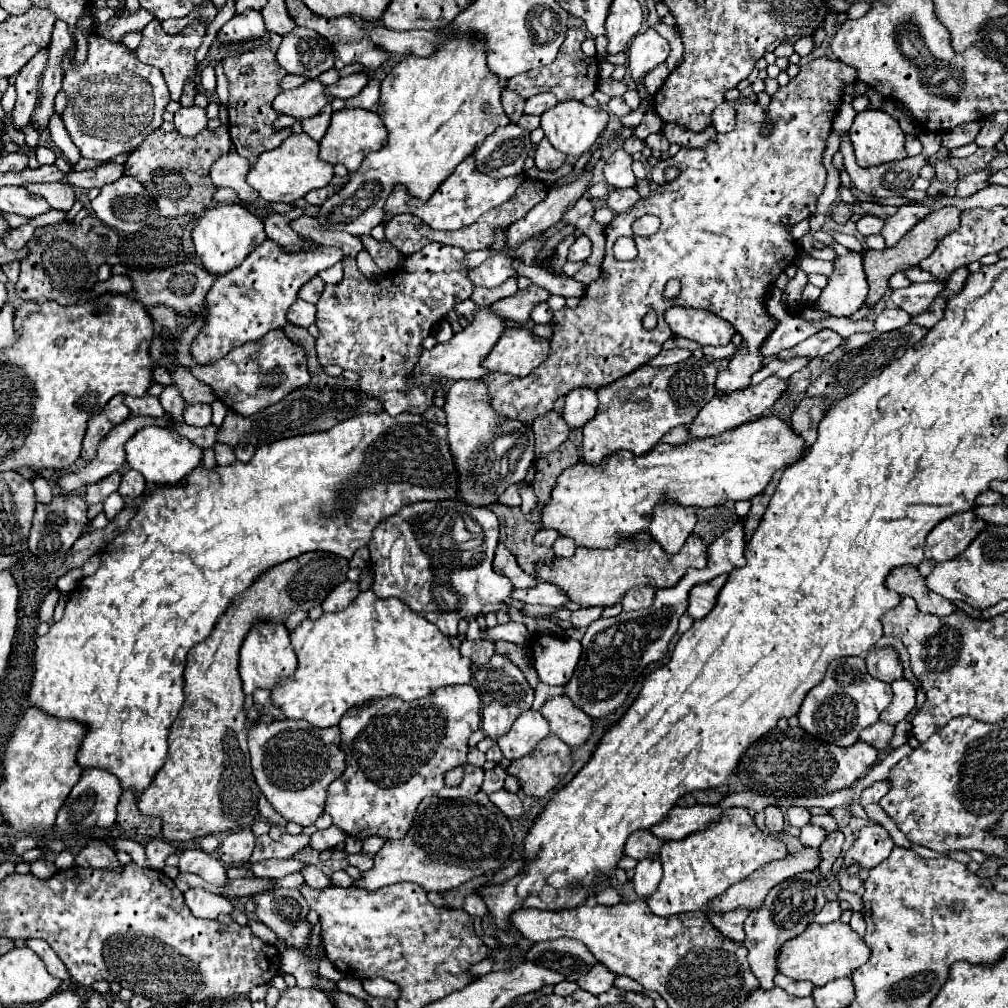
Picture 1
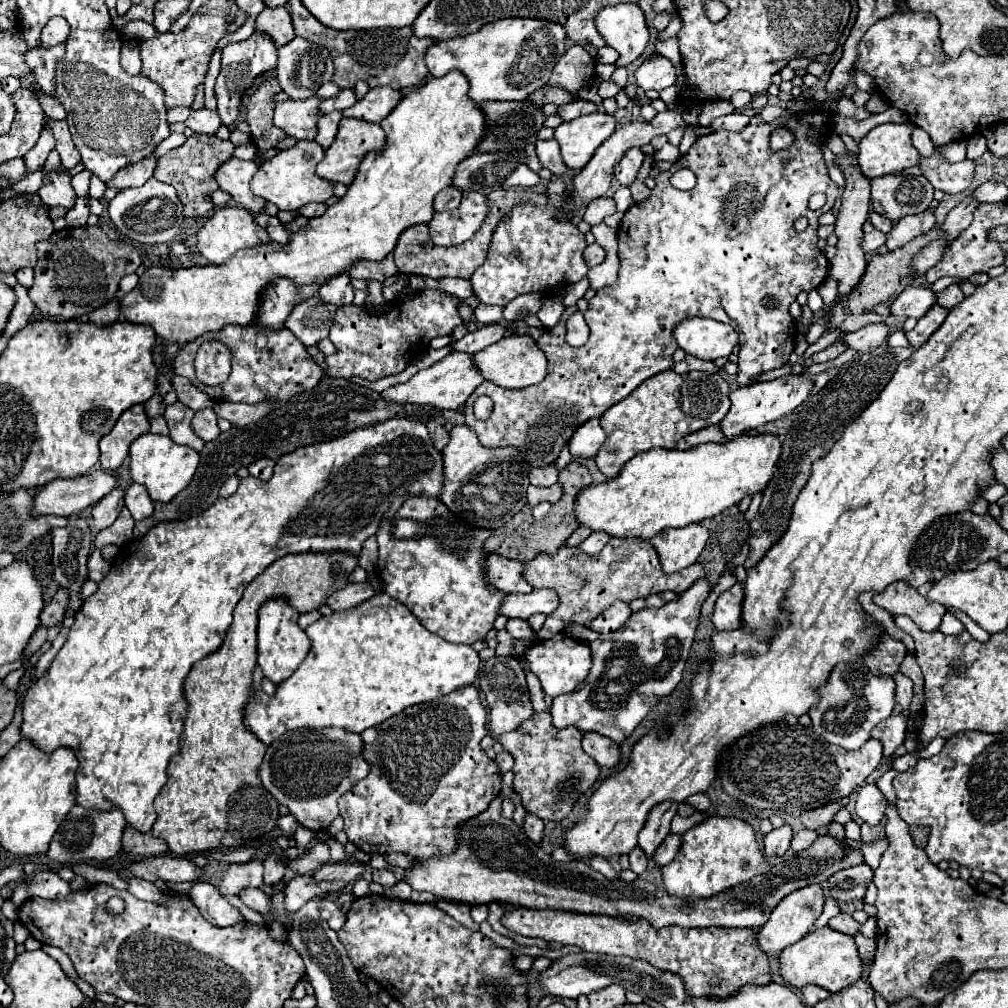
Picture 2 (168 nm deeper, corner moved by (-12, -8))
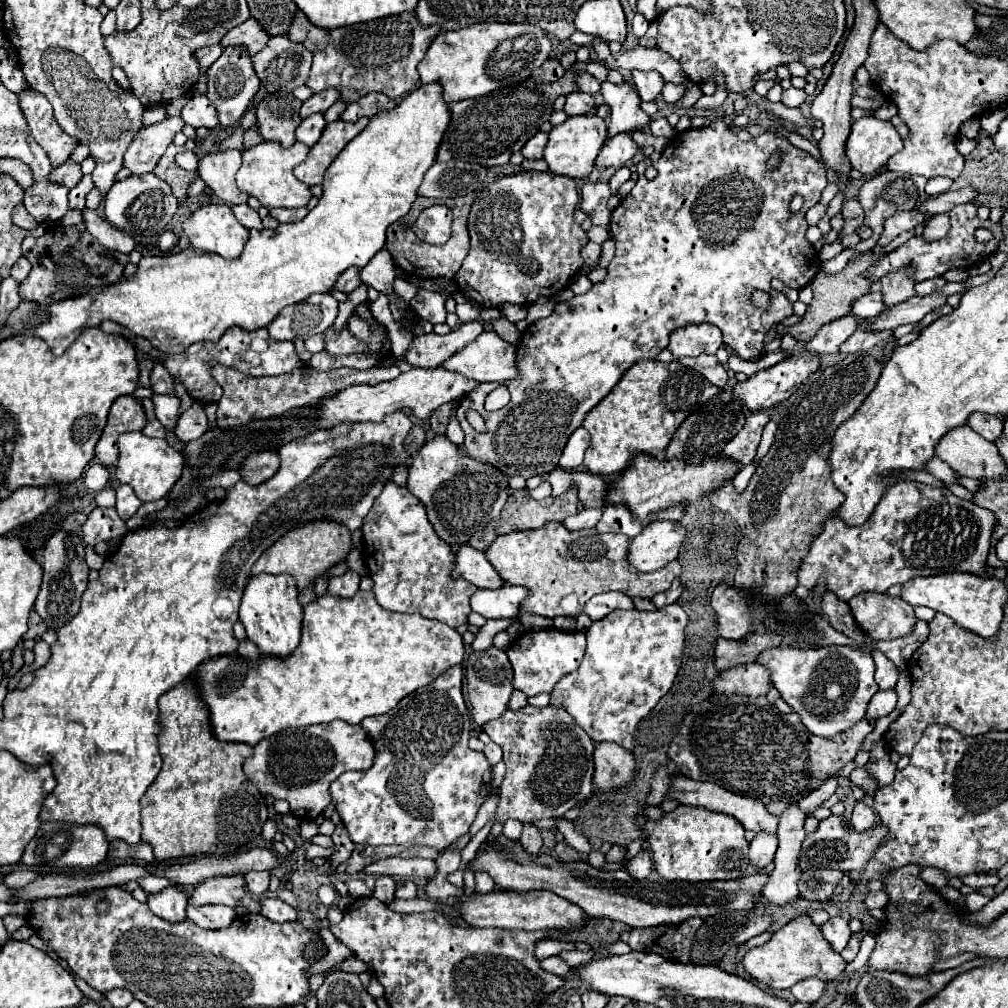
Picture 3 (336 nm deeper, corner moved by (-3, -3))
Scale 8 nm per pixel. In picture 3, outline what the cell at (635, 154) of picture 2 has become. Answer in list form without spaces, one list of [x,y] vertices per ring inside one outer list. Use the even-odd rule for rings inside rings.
[[[617,134],[611,140],[607,140],[595,160],[595,166],[599,170],[605,168],[623,168],[635,154],[639,146],[631,140],[629,134]]]

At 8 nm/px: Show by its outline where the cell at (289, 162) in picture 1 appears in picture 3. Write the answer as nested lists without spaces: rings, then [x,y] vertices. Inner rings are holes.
[[[263,142],[259,146],[243,150],[243,164],[237,172],[237,186],[239,190],[255,196],[265,208],[301,208],[307,206],[311,188],[295,178],[293,168],[301,164],[309,156],[309,146],[295,142],[291,148],[283,148],[279,142]]]

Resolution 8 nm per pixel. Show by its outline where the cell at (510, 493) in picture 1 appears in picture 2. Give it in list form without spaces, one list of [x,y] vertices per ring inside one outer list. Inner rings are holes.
[[[554,483],[552,487],[528,487],[528,505],[534,507],[538,501],[550,501],[556,503],[562,497],[562,487],[558,487],[558,483]]]

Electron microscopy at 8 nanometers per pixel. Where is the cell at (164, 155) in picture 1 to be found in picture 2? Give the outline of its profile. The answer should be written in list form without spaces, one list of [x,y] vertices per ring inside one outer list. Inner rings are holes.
[[[194,133],[190,139],[186,139],[182,147],[172,149],[164,157],[160,157],[154,177],[162,183],[172,185],[178,191],[186,217],[202,217],[214,207],[208,199],[208,195],[218,189],[218,183],[214,181],[214,173],[226,159],[232,157],[232,151],[234,145],[229,139],[221,140],[216,135]]]

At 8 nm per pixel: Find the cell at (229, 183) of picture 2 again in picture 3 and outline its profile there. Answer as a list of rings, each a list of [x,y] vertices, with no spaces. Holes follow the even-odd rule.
[[[239,150],[209,152],[199,160],[199,176],[229,206],[247,202],[247,194],[235,184],[235,172],[241,166]]]

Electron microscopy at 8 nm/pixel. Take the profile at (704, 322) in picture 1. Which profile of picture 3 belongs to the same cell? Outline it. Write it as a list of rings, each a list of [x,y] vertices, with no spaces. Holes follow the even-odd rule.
[[[687,324],[677,328],[669,338],[669,350],[679,360],[681,356],[715,354],[723,346],[723,334],[713,324]]]

